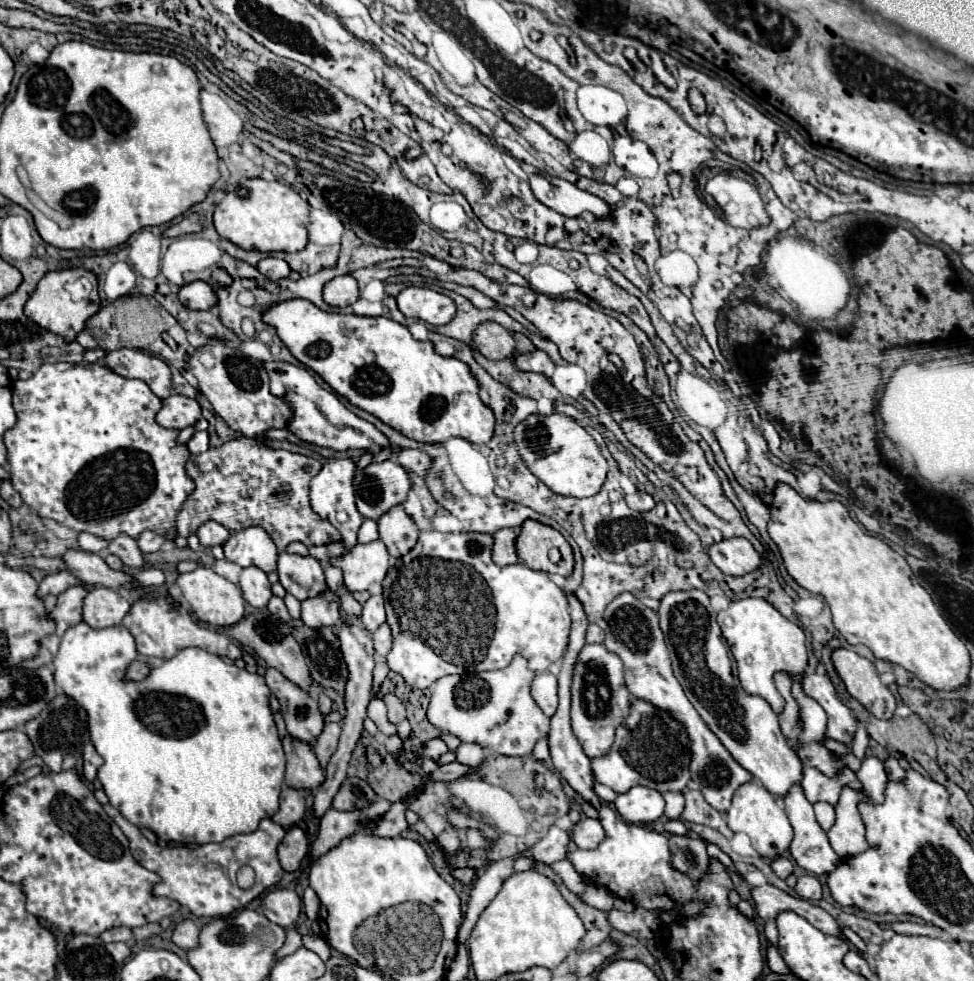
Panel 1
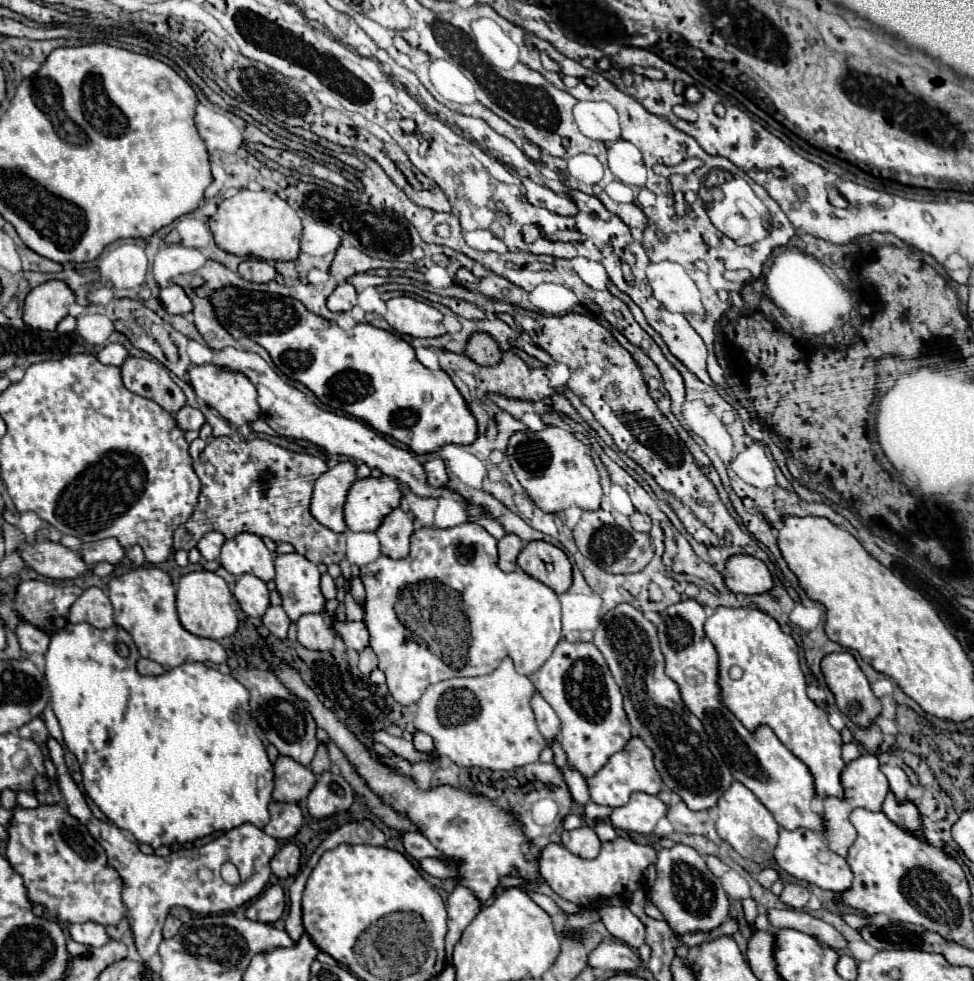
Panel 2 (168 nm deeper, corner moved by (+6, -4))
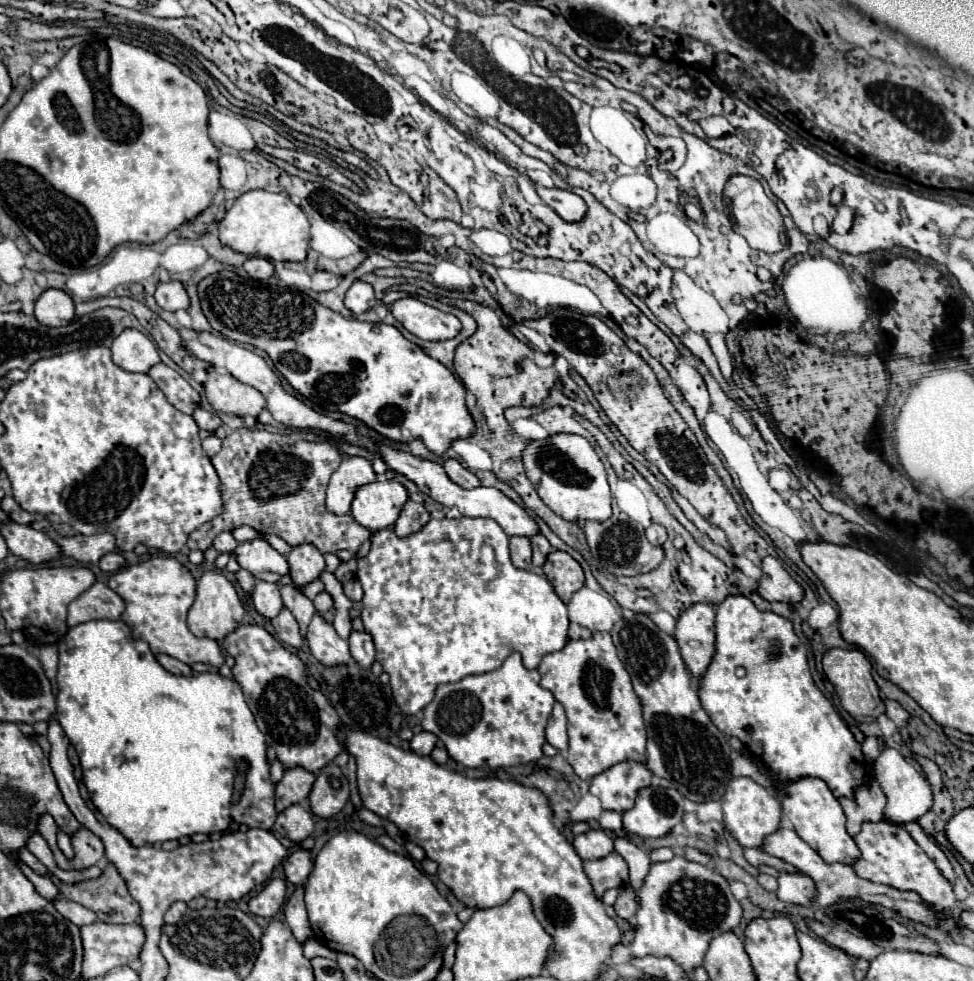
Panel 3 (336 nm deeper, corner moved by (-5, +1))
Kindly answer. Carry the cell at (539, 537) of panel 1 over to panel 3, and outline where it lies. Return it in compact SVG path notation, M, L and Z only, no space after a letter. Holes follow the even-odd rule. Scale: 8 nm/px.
M553 552L547 556L547 562L543 566L545 578L553 584L557 596L567 604L571 600L571 594L583 588L585 576L577 560L573 560L567 552Z

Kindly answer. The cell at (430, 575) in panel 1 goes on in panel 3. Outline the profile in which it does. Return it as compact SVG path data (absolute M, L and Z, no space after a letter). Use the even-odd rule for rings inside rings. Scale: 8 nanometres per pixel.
M431 518L419 532L399 538L395 536L393 528L383 528L379 532L373 534L371 538L371 550L367 556L359 558L357 564L357 572L355 578L361 582L363 586L363 606L361 606L361 622L367 630L367 634L371 634L375 650L377 650L377 662L383 666L383 672L389 674L391 678L391 690L393 690L393 700L395 704L401 708L403 714L417 714L419 710L423 710L435 696L435 690L439 684L447 684L447 682L457 682L465 676L471 674L483 674L483 672L491 672L495 668L499 668L503 664L503 660L515 650L523 656L523 666L525 668L537 668L539 662L543 660L545 654L557 652L565 646L567 642L567 626L569 626L569 618L567 618L567 606L561 602L561 598L555 594L551 582L543 576L543 574L535 574L531 570L519 570L511 564L509 558L509 536L503 532L503 528L499 528L497 522L487 520L487 518L459 518L459 520L449 520L449 518L441 518L435 520Z

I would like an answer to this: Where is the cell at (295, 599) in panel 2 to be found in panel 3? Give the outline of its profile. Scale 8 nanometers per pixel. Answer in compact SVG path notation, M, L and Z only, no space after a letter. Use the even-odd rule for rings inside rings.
M301 544L295 546L287 558L291 568L293 584L299 588L307 582L313 582L319 578L319 574L325 570L325 558L313 544Z

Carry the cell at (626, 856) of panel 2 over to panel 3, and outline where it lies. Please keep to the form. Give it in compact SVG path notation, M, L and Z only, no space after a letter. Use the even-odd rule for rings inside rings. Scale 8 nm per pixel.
M611 852L603 860L587 860L587 862L583 862L583 868L585 868L585 874L591 880L597 896L601 896L607 888L625 884L629 878L627 862L617 852Z

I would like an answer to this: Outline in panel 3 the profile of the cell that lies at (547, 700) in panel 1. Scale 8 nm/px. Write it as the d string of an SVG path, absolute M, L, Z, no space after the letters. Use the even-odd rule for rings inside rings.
M555 704L551 718L547 722L545 734L547 734L547 742L557 748L557 750L565 750L567 748L567 718L565 718L565 710L561 704Z

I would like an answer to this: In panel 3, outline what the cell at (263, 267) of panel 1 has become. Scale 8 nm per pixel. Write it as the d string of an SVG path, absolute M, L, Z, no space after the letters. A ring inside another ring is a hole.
M259 256L247 258L243 268L255 280L267 280L267 278L273 276L273 264L267 258L259 258Z

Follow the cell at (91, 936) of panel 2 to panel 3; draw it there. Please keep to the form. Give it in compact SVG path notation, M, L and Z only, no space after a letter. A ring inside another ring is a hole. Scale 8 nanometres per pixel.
M53 900L53 906L59 914L63 914L67 920L77 924L79 928L85 924L93 924L97 920L95 912L91 912L89 908L83 908L81 904L75 904L71 900Z

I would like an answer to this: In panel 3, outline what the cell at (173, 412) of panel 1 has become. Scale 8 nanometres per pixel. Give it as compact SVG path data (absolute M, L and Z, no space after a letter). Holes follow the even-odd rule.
M197 408L197 410L193 412L193 418L195 418L195 422L197 422L197 426L199 426L201 430L213 432L213 430L217 430L217 428L221 426L221 418L219 418L215 412L207 412L207 410L203 410L203 408Z

